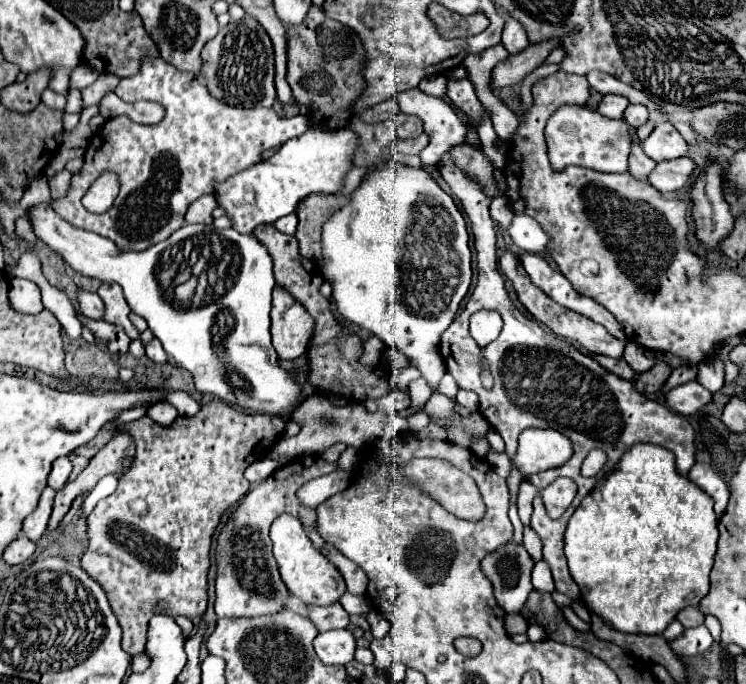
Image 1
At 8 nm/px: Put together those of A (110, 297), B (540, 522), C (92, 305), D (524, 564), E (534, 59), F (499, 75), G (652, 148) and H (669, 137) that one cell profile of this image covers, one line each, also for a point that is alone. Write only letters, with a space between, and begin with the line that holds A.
A
B
C
D
E F
G H

